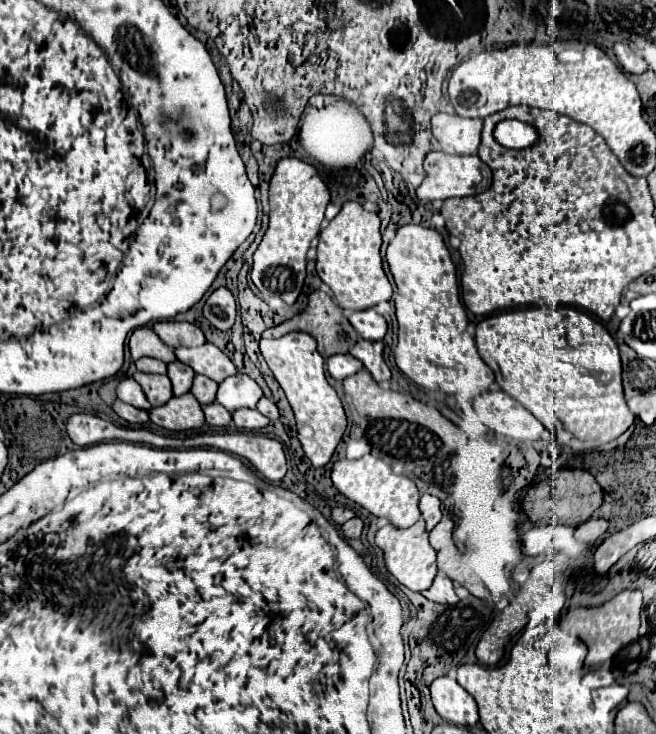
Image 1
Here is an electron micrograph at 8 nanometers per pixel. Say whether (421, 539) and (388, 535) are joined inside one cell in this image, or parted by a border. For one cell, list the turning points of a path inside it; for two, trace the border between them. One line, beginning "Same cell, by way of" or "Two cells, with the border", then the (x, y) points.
Same cell, by way of (398, 535)

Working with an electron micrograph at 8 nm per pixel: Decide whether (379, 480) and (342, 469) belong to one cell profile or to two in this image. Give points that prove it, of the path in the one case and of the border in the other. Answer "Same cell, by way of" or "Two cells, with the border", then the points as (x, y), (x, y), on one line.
Same cell, by way of (361, 471)

